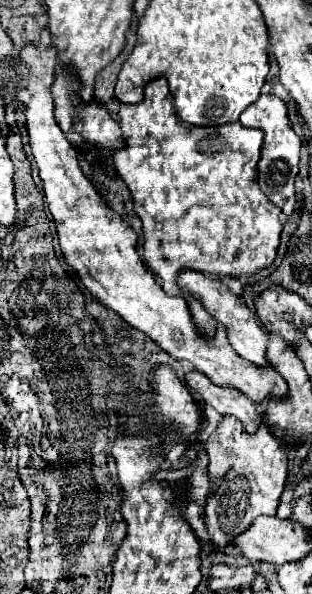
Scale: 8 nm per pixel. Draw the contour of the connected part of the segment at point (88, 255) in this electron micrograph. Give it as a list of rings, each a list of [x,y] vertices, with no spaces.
[[[30,43],[20,51],[18,63],[28,69],[28,83],[26,87],[18,87],[16,99],[24,105],[30,147],[38,163],[40,179],[44,183],[48,209],[58,229],[60,249],[68,265],[72,265],[74,271],[80,275],[86,289],[100,303],[116,311],[126,323],[146,333],[168,355],[178,361],[190,361],[216,385],[232,385],[252,397],[254,403],[266,401],[268,395],[286,395],[288,385],[272,365],[254,365],[252,361],[238,357],[238,353],[230,349],[230,341],[222,325],[216,327],[216,333],[212,337],[202,335],[202,331],[194,325],[194,317],[184,297],[168,297],[156,285],[154,273],[146,271],[136,253],[138,235],[128,223],[120,219],[118,213],[114,213],[106,205],[102,195],[86,179],[78,165],[78,151],[70,145],[70,141],[66,141],[62,129],[54,119],[54,101],[50,95],[50,87],[54,83],[58,51],[54,47],[46,47],[42,51]]]

